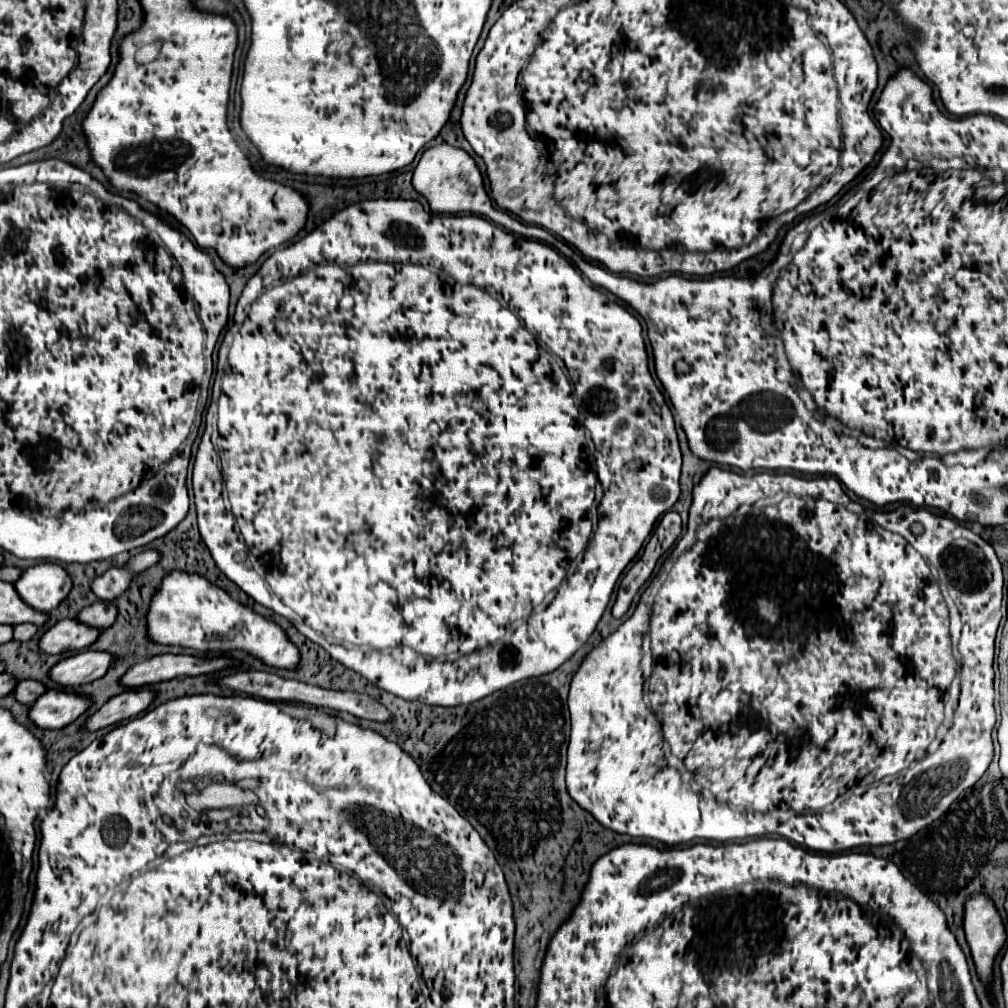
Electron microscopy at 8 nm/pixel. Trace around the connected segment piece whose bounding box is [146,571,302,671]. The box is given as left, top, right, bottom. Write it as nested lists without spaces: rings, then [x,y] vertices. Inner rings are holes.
[[[182,571],[168,573],[168,577],[162,579],[162,585],[158,587],[158,591],[154,593],[154,597],[150,601],[150,607],[146,613],[146,625],[148,625],[146,637],[158,645],[178,645],[178,647],[186,647],[186,649],[196,649],[200,653],[244,651],[244,653],[252,655],[254,659],[260,659],[268,667],[290,669],[290,671],[296,669],[302,661],[298,647],[288,639],[288,635],[282,631],[282,627],[278,623],[270,621],[264,615],[258,615],[248,605],[234,601],[224,589],[220,589],[218,585],[212,585],[206,577],[202,577],[198,573],[182,573]]]

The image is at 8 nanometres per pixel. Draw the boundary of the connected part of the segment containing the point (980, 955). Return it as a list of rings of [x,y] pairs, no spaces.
[[[978,893],[966,901],[964,919],[966,939],[972,949],[978,975],[984,981],[990,981],[994,957],[1006,941],[1006,931],[1000,921],[1000,915],[992,899],[984,893]]]

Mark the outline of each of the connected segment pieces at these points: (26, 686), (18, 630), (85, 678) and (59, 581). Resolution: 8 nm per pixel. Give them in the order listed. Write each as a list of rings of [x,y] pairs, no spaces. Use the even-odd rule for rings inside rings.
[[[26,679],[26,681],[16,683],[16,687],[12,691],[12,697],[22,705],[32,705],[44,691],[46,691],[46,687],[42,683]]]
[[[32,623],[14,625],[14,641],[26,641],[26,639],[30,639],[36,631],[38,631],[38,627],[32,625]]]
[[[102,651],[76,653],[56,663],[50,669],[50,679],[62,687],[78,687],[94,679],[100,679],[110,667],[110,661],[110,653]]]
[[[40,563],[26,569],[14,587],[26,605],[40,613],[50,613],[70,593],[72,579],[60,565]]]

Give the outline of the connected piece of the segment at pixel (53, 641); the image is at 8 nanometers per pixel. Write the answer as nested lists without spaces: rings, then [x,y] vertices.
[[[60,619],[38,641],[38,647],[46,655],[58,655],[68,651],[80,651],[94,643],[102,629],[86,627],[74,619]]]

